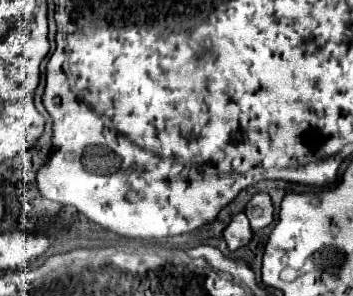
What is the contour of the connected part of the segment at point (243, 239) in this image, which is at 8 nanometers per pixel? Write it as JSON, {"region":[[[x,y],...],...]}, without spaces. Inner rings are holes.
{"region":[[[237,213],[231,217],[231,223],[225,227],[223,231],[223,237],[227,241],[227,247],[231,251],[243,247],[249,243],[251,239],[251,227],[249,227],[249,221],[245,217],[245,213]]]}

